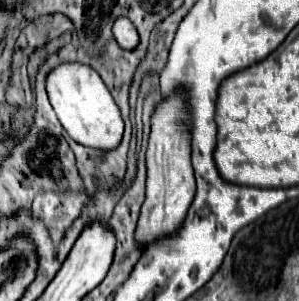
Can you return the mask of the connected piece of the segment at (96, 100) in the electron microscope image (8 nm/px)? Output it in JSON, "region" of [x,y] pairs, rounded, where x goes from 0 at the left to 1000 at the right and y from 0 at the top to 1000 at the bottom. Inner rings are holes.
{"region":[[[211,209],[191,229],[177,229],[157,256],[157,309],[197,409],[244,468],[351,508],[398,488],[418,429],[405,362],[391,355],[378,316],[351,289],[338,256],[298,216]]]}

